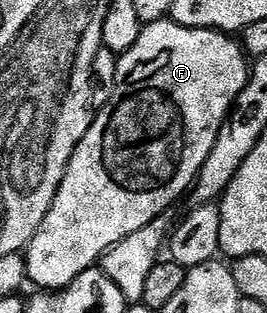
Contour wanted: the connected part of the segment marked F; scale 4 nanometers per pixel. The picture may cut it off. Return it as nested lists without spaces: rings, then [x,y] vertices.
[[[169,17],[142,26],[139,41],[135,41],[135,45],[131,45],[131,49],[123,52],[117,60],[118,80],[124,81],[124,79],[133,78],[137,83],[129,83],[122,91],[115,92],[106,101],[105,108],[94,114],[93,124],[87,129],[83,141],[79,141],[79,145],[67,165],[67,173],[55,193],[55,201],[51,205],[47,217],[43,217],[43,225],[39,225],[35,237],[23,252],[25,273],[30,284],[34,283],[37,289],[45,293],[62,291],[67,285],[71,285],[71,281],[75,281],[75,277],[79,277],[79,273],[96,268],[101,256],[106,255],[119,241],[123,241],[123,237],[131,237],[131,233],[143,229],[143,225],[147,225],[159,218],[160,215],[166,214],[170,210],[169,206],[184,191],[186,194],[192,188],[197,181],[197,175],[200,173],[202,165],[207,161],[207,157],[219,137],[219,129],[224,125],[226,117],[233,109],[234,101],[239,97],[239,93],[243,93],[243,89],[249,80],[250,60],[247,58],[242,44],[238,40],[236,43],[233,39],[236,38],[220,31],[210,31],[208,27],[184,27],[174,23],[172,18]]]

